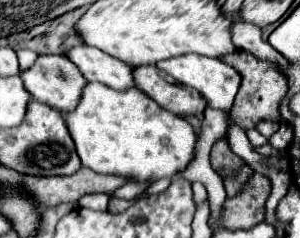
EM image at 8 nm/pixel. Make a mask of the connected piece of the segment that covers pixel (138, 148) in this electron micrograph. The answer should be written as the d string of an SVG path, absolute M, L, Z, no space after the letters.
M102 83L86 85L78 107L66 115L66 125L84 167L150 185L184 171L192 163L198 143L196 131L184 117L158 107L140 89L116 91Z

